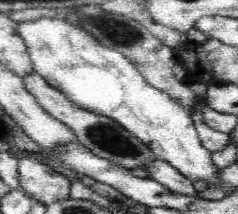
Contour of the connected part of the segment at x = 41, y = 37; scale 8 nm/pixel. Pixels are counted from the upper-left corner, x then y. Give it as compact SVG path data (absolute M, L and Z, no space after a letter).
M41 17L34 21L17 23L17 33L27 45L34 71L53 88L65 94L71 102L89 112L113 119L145 144L156 158L169 163L193 184L199 181L207 182L207 185L211 185L209 189L221 186L222 170L213 163L212 152L201 143L191 115L185 111L185 107L181 107L175 97L147 83L138 68L124 54L99 44L80 26L73 26L62 18Z

